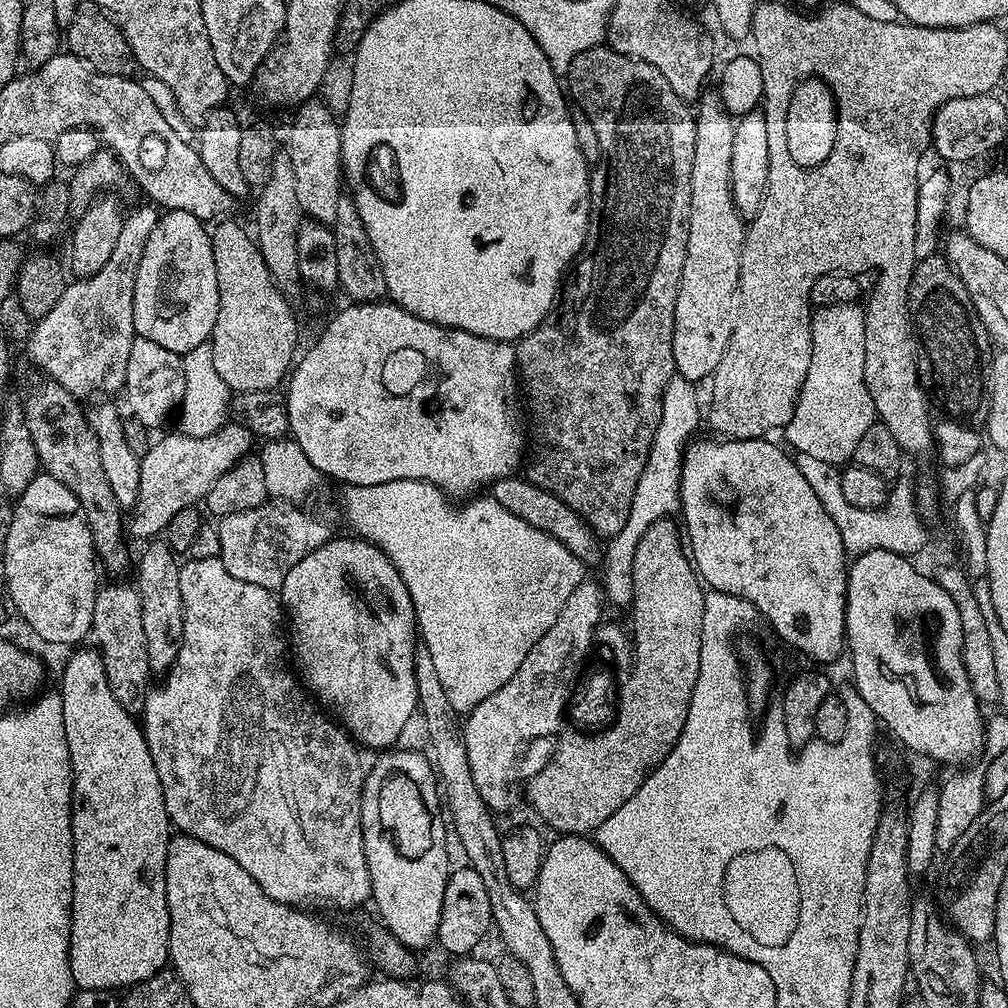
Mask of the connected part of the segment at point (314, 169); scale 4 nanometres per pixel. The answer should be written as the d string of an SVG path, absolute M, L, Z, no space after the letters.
M323 99L308 100L297 110L296 117L292 120L286 145L290 166L294 166L294 182L298 182L301 213L309 220L329 226L335 222L342 195L340 125L337 113L329 109Z

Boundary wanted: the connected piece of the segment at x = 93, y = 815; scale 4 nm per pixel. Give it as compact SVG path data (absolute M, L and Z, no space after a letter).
M80 646L64 664L64 673L60 676L60 701L62 702L62 722L66 726L66 742L70 750L72 763L72 925L70 926L70 970L72 983L77 989L103 988L105 990L127 990L134 984L140 984L155 972L161 971L169 963L168 935L170 934L170 914L166 902L166 858L170 839L170 821L166 814L166 802L162 794L162 782L158 782L158 770L154 766L154 758L150 758L150 750L146 746L144 729L137 717L128 712L114 698L114 690L110 690L110 682L106 678L106 666L99 651L95 647Z

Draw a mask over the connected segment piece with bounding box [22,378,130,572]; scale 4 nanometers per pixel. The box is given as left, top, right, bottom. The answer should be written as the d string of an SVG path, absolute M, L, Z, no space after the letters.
M47 378L41 379L41 384L36 384L28 392L28 397L22 403L24 413L24 424L30 430L30 436L36 447L36 453L40 458L41 469L47 475L58 478L66 490L78 498L82 510L86 514L86 522L90 526L92 541L96 547L97 561L108 572L129 571L130 560L128 564L128 544L124 541L126 537L126 516L123 516L122 506L118 498L114 498L114 490L110 490L110 481L102 470L102 457L98 454L98 438L94 436L94 430L90 430L90 422L85 409L80 409L81 401L72 396L62 385L57 384L55 380Z

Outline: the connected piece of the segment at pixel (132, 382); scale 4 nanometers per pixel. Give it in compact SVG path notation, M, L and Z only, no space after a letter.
M135 339L130 346L130 362L126 362L126 382L122 396L128 399L128 408L136 415L140 424L156 428L168 420L168 415L181 407L186 390L186 374L183 370L181 353L165 350L158 342Z

